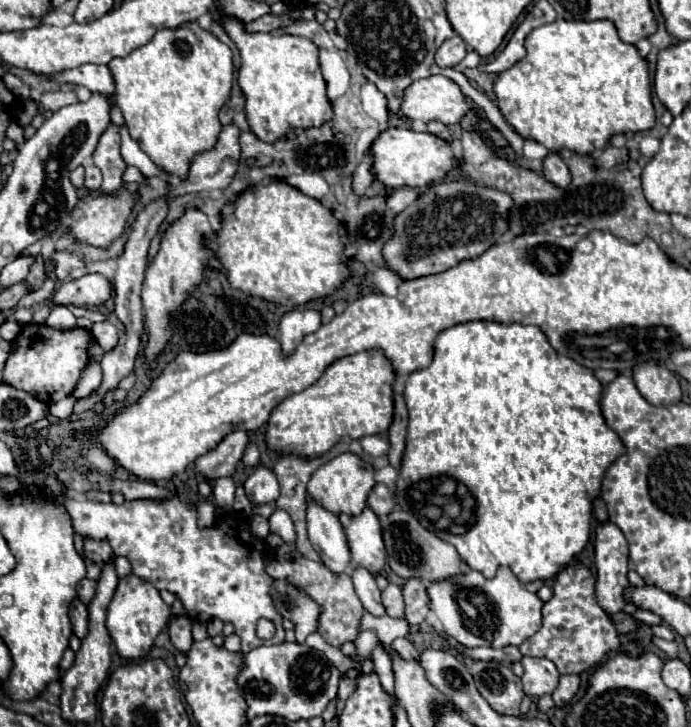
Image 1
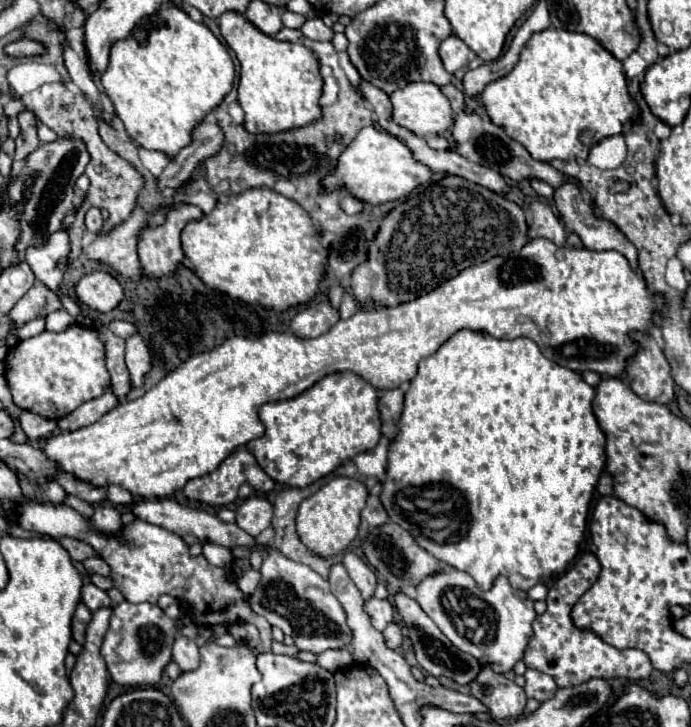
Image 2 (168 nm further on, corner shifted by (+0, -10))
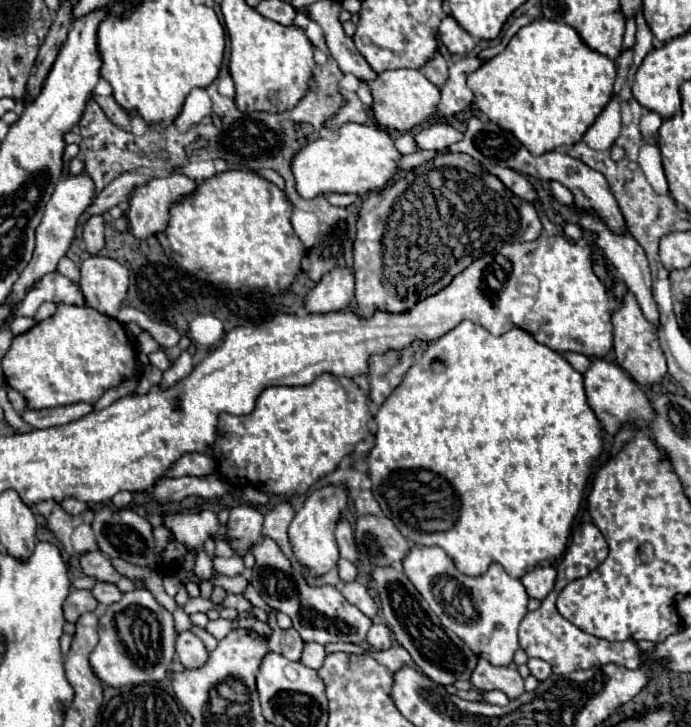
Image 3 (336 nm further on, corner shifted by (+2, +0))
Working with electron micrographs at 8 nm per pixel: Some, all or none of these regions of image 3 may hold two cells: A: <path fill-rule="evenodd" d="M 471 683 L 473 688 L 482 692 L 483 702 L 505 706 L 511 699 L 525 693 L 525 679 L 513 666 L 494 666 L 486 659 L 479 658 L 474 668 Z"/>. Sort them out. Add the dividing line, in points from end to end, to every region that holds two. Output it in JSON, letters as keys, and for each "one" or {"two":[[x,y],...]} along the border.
{"A":{"two":[[482,692],[494,688],[498,689],[510,700]]}}

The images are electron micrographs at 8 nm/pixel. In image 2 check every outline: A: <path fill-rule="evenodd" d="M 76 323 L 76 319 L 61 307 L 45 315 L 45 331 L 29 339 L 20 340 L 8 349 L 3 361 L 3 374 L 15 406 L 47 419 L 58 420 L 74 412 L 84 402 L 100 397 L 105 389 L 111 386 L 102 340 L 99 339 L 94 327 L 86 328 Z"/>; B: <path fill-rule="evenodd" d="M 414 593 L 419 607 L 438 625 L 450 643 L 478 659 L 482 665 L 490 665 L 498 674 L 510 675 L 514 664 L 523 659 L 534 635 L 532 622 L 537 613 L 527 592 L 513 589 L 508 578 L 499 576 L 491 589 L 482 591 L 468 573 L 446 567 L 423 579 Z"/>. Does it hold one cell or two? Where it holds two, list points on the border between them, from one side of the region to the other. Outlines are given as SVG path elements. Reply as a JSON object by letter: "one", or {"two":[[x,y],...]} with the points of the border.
{"A":{"two":[[75,324],[70,324],[59,332],[45,330]]},"B":"one"}

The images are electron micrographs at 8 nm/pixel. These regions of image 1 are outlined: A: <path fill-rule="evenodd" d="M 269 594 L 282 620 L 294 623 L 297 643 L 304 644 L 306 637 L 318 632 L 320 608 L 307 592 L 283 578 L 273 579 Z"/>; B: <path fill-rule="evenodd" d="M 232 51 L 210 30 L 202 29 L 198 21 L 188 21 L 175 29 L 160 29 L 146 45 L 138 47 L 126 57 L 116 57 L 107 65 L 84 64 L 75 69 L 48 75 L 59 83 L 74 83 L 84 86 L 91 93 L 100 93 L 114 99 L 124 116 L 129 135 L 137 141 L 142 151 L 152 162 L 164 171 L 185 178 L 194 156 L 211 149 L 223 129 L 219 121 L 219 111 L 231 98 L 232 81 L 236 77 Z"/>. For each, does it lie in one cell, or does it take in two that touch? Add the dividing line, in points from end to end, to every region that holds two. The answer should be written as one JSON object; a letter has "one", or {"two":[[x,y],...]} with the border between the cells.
{"A":"one","B":{"two":[[106,66],[109,68],[113,79],[114,98]]}}

